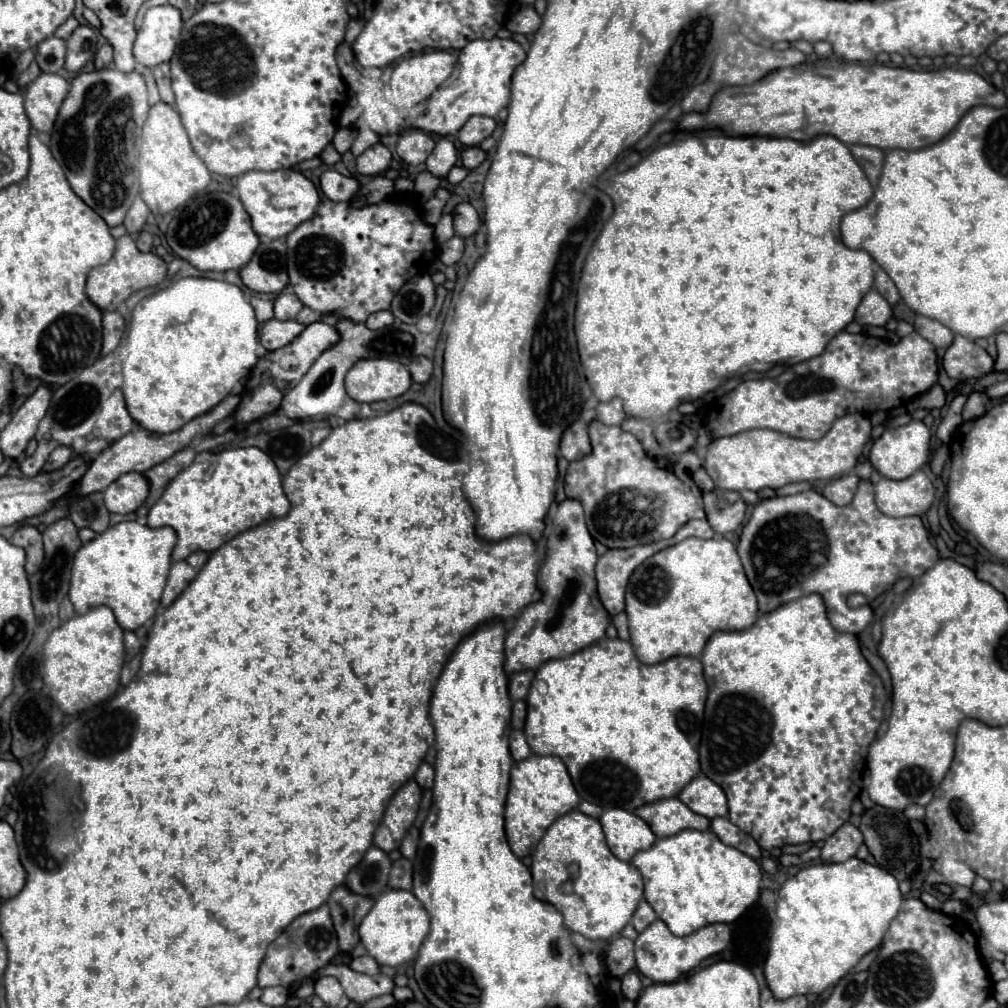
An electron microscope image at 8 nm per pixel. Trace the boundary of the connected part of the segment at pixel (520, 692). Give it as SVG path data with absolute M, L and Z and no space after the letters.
M533 670L511 674L511 680L509 680L509 696L511 696L513 700L523 700L523 698L527 698L527 692L529 692L529 688L531 688L533 676L535 676Z

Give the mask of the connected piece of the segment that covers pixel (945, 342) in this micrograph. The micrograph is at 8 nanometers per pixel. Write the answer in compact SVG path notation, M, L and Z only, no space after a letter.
M917 316L915 322L913 322L913 326L915 326L915 330L917 330L925 340L929 340L933 346L937 346L937 348L941 348L941 350L949 348L949 346L951 346L951 340L955 338L955 334L953 334L947 326L943 326L943 324L937 322L937 320L925 318L925 316Z

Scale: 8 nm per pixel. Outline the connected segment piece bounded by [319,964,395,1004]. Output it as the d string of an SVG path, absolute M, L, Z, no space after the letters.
M329 964L325 970L319 972L319 976L323 974L331 974L335 976L345 994L357 1002L357 1004L363 1004L371 998L377 998L377 996L383 996L383 994L389 994L393 988L395 988L395 982L391 976L385 976L385 974L377 974L377 976L369 976L369 974L361 974L361 972L355 972L351 970L349 966L341 964L341 966L333 966Z

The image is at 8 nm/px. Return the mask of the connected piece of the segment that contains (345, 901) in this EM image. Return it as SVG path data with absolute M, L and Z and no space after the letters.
M345 884L335 888L329 896L327 906L331 908L331 918L339 936L339 948L343 952L351 952L359 944L357 928L363 916L371 910L373 898L353 894Z

